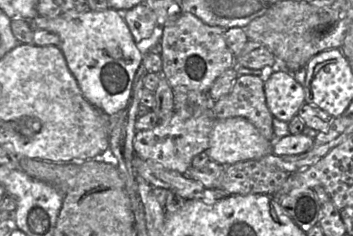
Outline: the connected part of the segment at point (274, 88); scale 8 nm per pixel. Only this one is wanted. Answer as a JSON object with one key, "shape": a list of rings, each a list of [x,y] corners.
{"shape":[[[273,69],[266,73],[264,93],[273,117],[286,123],[305,103],[303,86],[286,70]]]}

